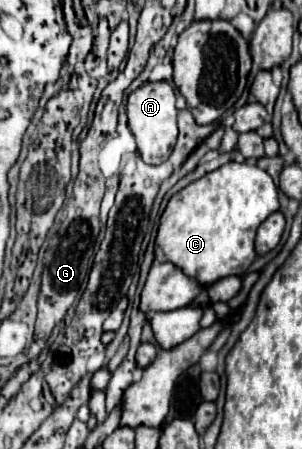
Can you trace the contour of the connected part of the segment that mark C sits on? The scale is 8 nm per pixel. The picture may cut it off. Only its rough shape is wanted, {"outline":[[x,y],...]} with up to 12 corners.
{"outline":[[228,162],[168,200],[156,260],[246,274],[278,188]]}

